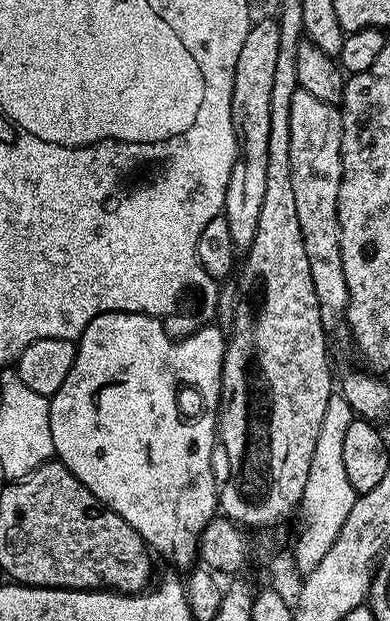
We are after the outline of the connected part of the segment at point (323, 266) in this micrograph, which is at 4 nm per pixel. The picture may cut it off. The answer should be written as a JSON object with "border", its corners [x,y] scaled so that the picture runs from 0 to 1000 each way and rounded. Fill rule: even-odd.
{"border":[[[762,145],[741,174],[741,253],[751,259],[751,312],[762,322],[762,356],[772,356],[772,382],[782,388],[782,414],[792,414],[792,440],[813,472],[818,502],[831,522],[849,523],[890,498],[895,465],[874,430],[864,311],[879,290],[874,266],[874,179],[862,167],[803,156],[803,150]]]}

